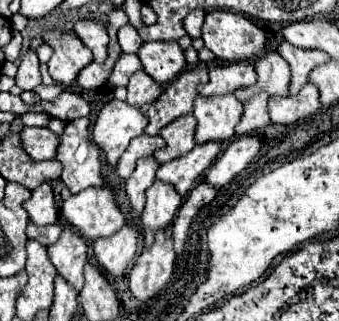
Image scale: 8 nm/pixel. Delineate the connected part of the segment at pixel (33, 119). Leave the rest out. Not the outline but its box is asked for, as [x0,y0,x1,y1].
[21,112,51,127]

